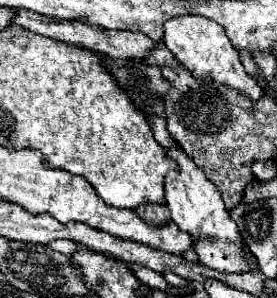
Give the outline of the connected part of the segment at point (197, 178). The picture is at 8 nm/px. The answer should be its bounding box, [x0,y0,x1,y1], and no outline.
[166,146,250,272]

